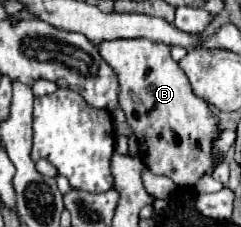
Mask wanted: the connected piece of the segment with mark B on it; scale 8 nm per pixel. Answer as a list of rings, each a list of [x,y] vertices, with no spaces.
[[[114,39],[98,43],[102,59],[114,69],[120,83],[120,109],[126,113],[128,125],[134,129],[140,143],[140,159],[144,165],[156,173],[170,177],[176,185],[194,185],[212,165],[210,165],[210,141],[218,133],[218,123],[208,109],[208,103],[196,97],[190,89],[186,73],[170,57],[166,43],[154,43],[150,39]]]

